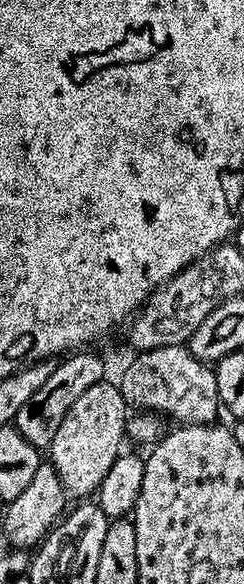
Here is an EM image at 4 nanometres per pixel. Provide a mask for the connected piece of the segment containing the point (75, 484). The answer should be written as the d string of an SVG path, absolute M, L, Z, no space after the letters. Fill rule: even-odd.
M110 379L88 387L88 391L84 391L84 395L80 395L80 399L72 403L68 415L64 415L64 423L60 423L60 431L56 431L56 439L52 439L48 450L49 464L53 465L60 475L62 486L71 498L89 498L97 490L104 475L108 475L108 467L116 463L123 448L127 420L128 406L122 397L122 390L115 382L113 385Z

